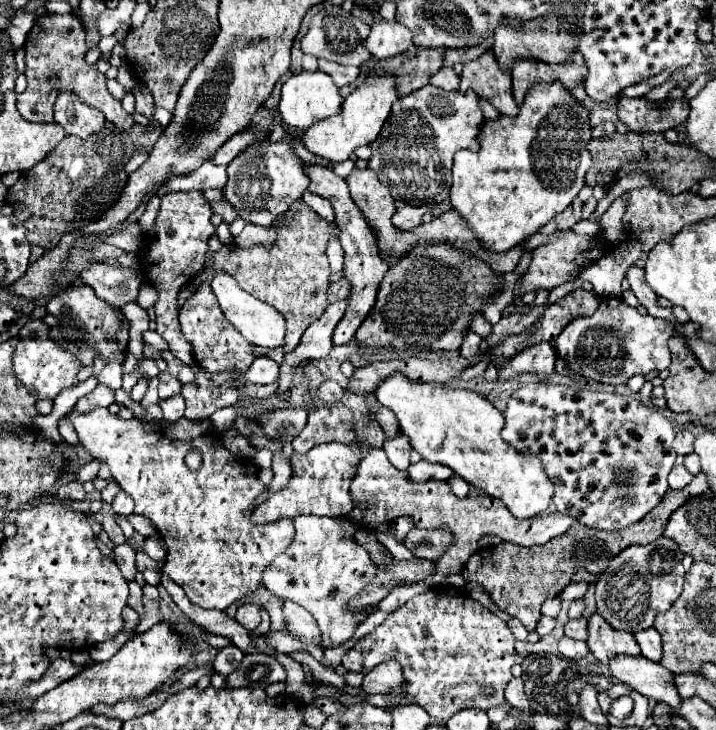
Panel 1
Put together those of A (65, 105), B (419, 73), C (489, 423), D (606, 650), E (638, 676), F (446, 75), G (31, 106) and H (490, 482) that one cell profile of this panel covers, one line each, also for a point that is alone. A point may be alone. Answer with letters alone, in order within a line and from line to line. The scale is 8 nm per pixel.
A
B
C H
D
E
F
G

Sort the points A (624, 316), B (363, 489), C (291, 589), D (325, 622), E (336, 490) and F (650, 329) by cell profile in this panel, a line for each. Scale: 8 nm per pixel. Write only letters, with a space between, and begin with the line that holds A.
A F
B
C D
E

